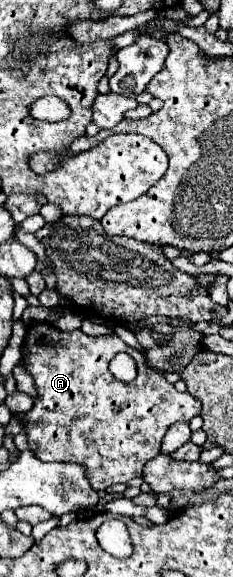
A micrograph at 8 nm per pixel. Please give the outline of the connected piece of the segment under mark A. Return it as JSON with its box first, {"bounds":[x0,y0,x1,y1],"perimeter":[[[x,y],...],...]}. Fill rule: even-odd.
{"bounds":[23,323,201,491],"perimeter":[[[35,323],[27,327],[23,361],[27,371],[35,377],[35,385],[39,389],[39,397],[35,399],[33,409],[23,415],[23,431],[29,437],[29,449],[41,461],[81,465],[89,473],[87,477],[95,491],[105,491],[115,483],[127,483],[129,479],[141,477],[145,463],[159,453],[167,429],[179,421],[189,423],[195,415],[201,413],[199,399],[195,399],[191,393],[177,391],[173,383],[167,383],[159,371],[145,363],[145,357],[137,349],[127,347],[117,335],[89,337],[83,331],[63,333],[51,323]],[[119,351],[129,353],[137,361],[137,377],[131,383],[121,383],[109,373],[109,361]]]}

